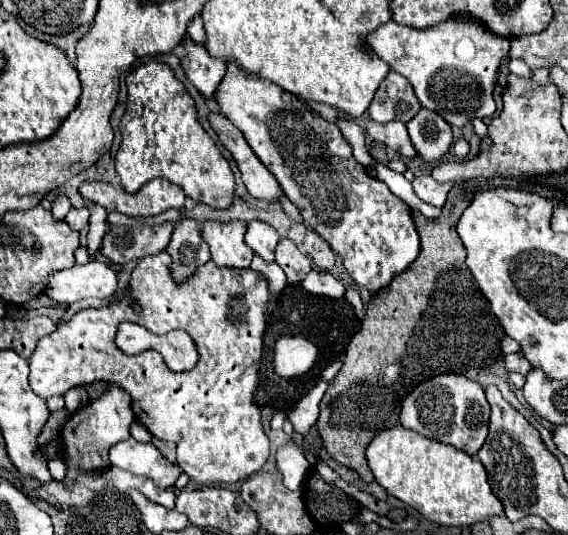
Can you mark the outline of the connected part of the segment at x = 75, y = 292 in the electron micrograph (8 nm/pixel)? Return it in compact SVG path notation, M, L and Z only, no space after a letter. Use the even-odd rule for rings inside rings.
M88 261L52 273L46 295L60 305L70 305L80 299L98 297L108 299L116 291L116 273L112 267L100 261Z

